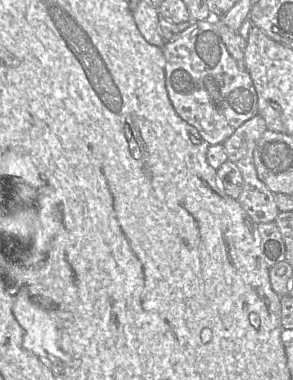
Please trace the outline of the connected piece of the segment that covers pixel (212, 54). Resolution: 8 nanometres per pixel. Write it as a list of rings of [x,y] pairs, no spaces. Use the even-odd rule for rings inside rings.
[[[212,16],[191,24],[176,39],[166,42],[162,50],[169,99],[176,113],[195,127],[209,145],[222,144],[239,126],[258,114],[258,98],[251,76],[245,68],[239,67],[229,54]]]

